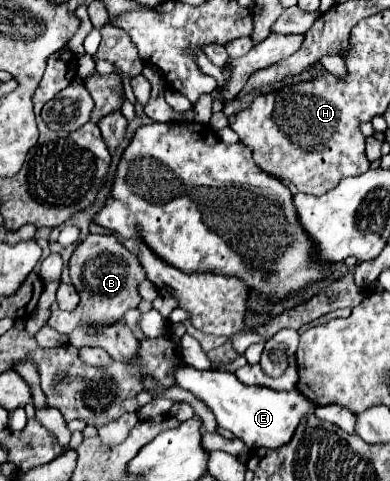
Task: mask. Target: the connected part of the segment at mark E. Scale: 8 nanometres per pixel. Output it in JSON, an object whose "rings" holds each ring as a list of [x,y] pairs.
{"rings":[[[176,365],[172,369],[176,385],[194,393],[200,401],[208,405],[208,409],[214,413],[218,427],[232,431],[238,439],[242,439],[248,447],[270,447],[276,449],[284,443],[288,443],[294,435],[294,429],[298,421],[316,411],[316,405],[312,401],[306,401],[304,395],[294,391],[274,391],[268,387],[248,387],[242,385],[234,373],[224,371],[200,371],[192,365]]]}

